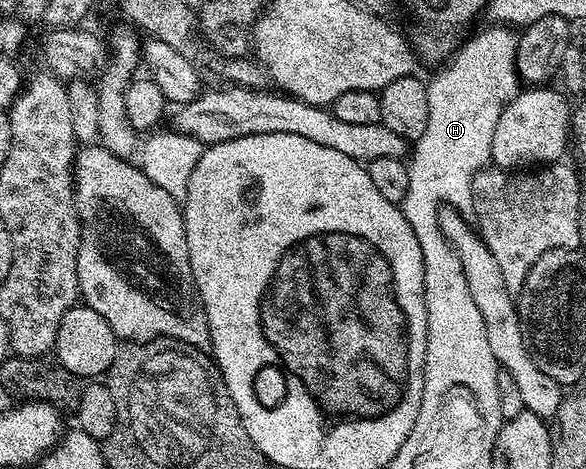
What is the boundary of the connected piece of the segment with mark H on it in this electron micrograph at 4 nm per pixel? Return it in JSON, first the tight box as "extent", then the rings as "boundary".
{"extent":[403,24,522,441],"boundary":[[[493,24],[492,29],[484,29],[481,33],[476,33],[464,46],[457,48],[443,62],[442,67],[432,78],[427,78],[426,84],[428,87],[428,122],[426,123],[426,131],[422,131],[422,135],[414,143],[414,148],[411,150],[410,158],[407,162],[408,174],[410,175],[410,191],[406,191],[406,199],[403,203],[404,218],[410,223],[410,227],[414,227],[414,235],[418,235],[418,247],[422,247],[422,263],[424,264],[424,298],[426,299],[426,359],[424,360],[424,390],[422,391],[422,407],[418,411],[418,419],[416,425],[418,431],[412,431],[411,440],[417,441],[420,437],[420,432],[428,425],[428,417],[432,416],[432,408],[436,406],[436,396],[445,388],[452,386],[453,383],[462,383],[469,385],[472,391],[476,393],[476,397],[480,403],[480,409],[485,415],[498,415],[502,418],[502,407],[500,406],[500,377],[498,376],[498,366],[494,355],[490,351],[490,342],[486,339],[486,323],[482,323],[482,315],[478,311],[478,307],[474,304],[474,298],[470,295],[470,287],[466,287],[466,275],[462,271],[462,263],[458,263],[458,255],[452,250],[442,231],[440,230],[440,222],[438,214],[441,212],[442,204],[440,201],[445,201],[443,204],[448,207],[460,207],[460,204],[471,202],[472,200],[472,180],[478,169],[485,168],[492,160],[492,136],[494,135],[494,127],[498,123],[498,115],[502,115],[504,106],[516,96],[521,88],[522,81],[517,76],[516,72],[516,42],[517,34],[511,28]]]}

